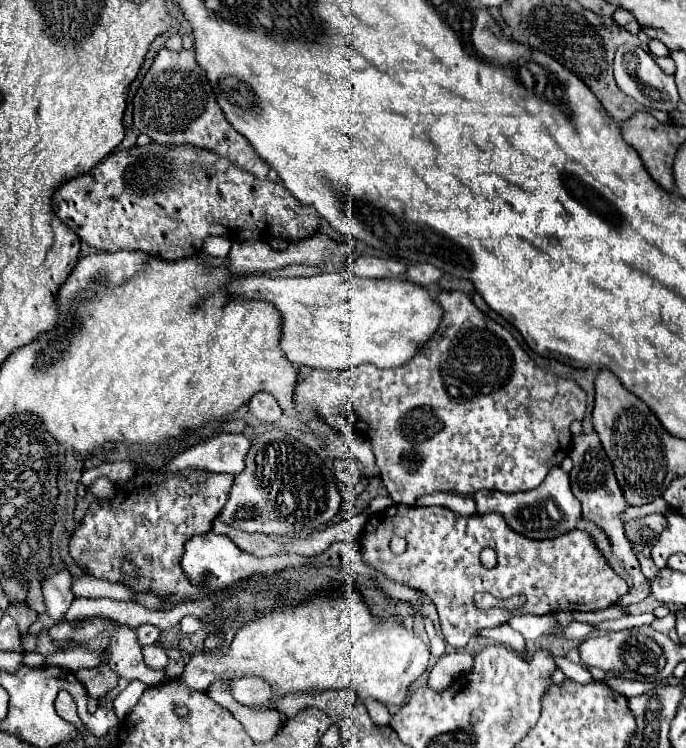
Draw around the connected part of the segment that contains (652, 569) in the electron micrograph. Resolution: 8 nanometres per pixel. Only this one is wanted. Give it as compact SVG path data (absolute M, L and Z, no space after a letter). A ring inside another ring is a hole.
M638 555L638 561L640 561L640 567L642 567L642 573L648 577L648 579L656 579L658 577L658 567L654 565L654 561L650 557L644 557L644 555Z

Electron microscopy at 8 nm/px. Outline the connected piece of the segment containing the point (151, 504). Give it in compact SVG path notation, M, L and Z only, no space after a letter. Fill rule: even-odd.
M160 471L136 473L130 481L116 485L118 493L112 501L90 505L82 525L70 539L70 555L98 579L136 587L134 591L158 593L166 609L172 609L178 601L202 597L206 593L194 587L182 573L180 553L184 553L184 543L190 537L212 529L212 521L220 513L222 503L226 503L232 481L234 475L230 473L182 471L172 477ZM124 561L138 567L138 579L128 579L122 573Z

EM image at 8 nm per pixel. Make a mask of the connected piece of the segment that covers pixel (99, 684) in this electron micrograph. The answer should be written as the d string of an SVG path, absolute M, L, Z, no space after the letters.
M108 663L100 665L96 669L78 669L76 677L86 687L88 695L94 699L104 697L118 683L118 675L108 667Z

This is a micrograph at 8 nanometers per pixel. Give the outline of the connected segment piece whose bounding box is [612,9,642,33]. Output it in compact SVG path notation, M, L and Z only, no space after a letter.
M618 9L612 17L618 21L618 25L622 25L624 29L630 29L632 33L638 33L642 29L640 23L634 19L634 15L630 11L626 11L626 9Z

